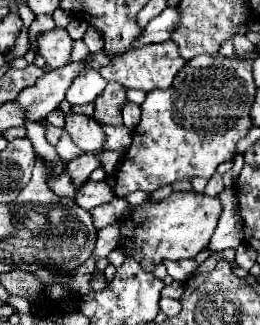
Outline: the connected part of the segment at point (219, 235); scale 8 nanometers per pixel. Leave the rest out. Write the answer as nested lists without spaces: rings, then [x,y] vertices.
[[[226,186],[220,194],[218,194],[220,202],[222,202],[222,216],[218,222],[218,228],[212,236],[210,242],[210,250],[226,250],[226,248],[238,248],[244,240],[242,234],[242,218],[238,212],[238,202],[236,202],[236,192],[232,186]]]

